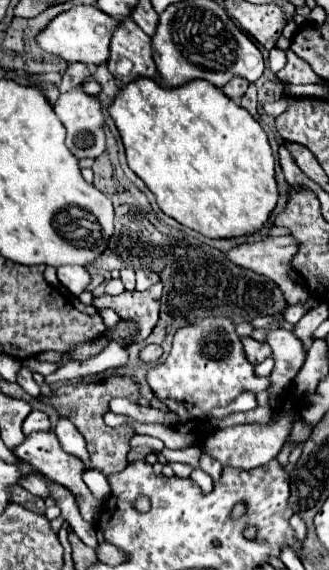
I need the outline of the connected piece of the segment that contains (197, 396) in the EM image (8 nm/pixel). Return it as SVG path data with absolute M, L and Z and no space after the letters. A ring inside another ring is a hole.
M203 317L177 329L169 357L163 365L157 365L147 373L147 381L157 397L181 403L193 419L215 407L227 407L245 391L259 393L270 385L269 377L259 377L255 373L255 365L243 351L235 323L227 317Z

